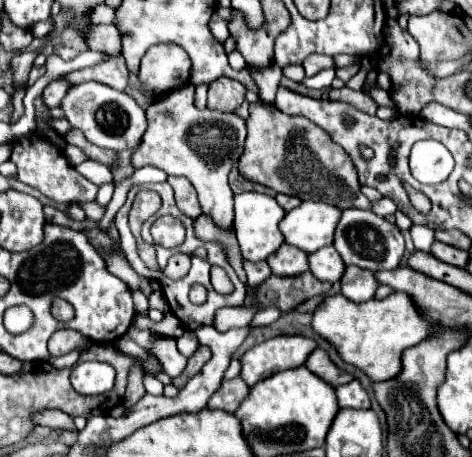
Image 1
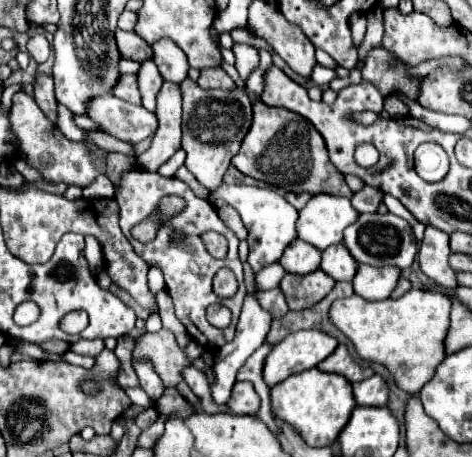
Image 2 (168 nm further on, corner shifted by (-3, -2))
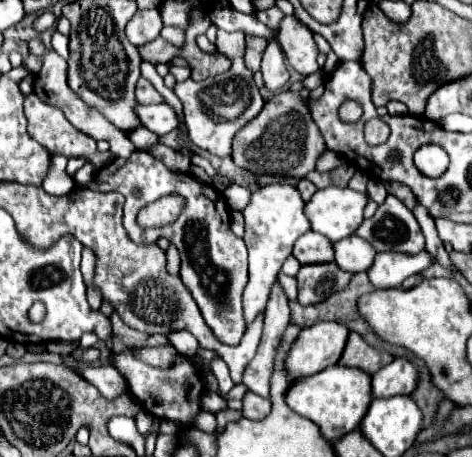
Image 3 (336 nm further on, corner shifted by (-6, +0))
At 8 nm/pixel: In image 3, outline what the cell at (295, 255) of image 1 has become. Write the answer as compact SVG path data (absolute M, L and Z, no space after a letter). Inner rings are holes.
M308 231L294 243L292 255L300 261L300 265L328 263L334 259L334 249L326 237Z

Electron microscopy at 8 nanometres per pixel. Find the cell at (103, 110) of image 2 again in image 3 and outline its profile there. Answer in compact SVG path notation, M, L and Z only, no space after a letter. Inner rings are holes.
M166 103L160 105L136 105L136 115L140 119L140 123L150 129L156 135L164 135L170 133L178 127L178 117L174 113L174 109Z

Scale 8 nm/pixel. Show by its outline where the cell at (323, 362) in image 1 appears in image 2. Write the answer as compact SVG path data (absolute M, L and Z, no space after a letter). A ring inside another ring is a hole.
M339 345L323 363L317 365L317 369L329 371L329 373L341 373L351 383L357 383L357 381L363 381L365 377L369 377L369 373L365 373L365 369L351 359L351 355L349 355L345 345Z

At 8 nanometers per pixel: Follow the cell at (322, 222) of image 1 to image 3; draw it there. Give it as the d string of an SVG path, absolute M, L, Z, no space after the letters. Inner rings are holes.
M326 187L312 195L304 213L312 231L322 233L332 243L352 235L364 219L364 207L368 197L352 191L350 187Z

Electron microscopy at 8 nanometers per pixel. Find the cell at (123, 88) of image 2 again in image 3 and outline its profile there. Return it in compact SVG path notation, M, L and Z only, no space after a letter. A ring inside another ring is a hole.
M140 77L138 83L136 83L136 101L142 103L142 105L150 105L150 103L162 103L162 97L152 87L152 83L148 79Z

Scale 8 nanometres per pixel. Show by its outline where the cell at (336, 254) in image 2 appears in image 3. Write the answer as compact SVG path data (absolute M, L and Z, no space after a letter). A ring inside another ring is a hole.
M350 235L350 237L334 243L334 255L336 255L334 261L338 263L338 267L342 271L360 273L360 271L370 269L376 253L358 235Z

